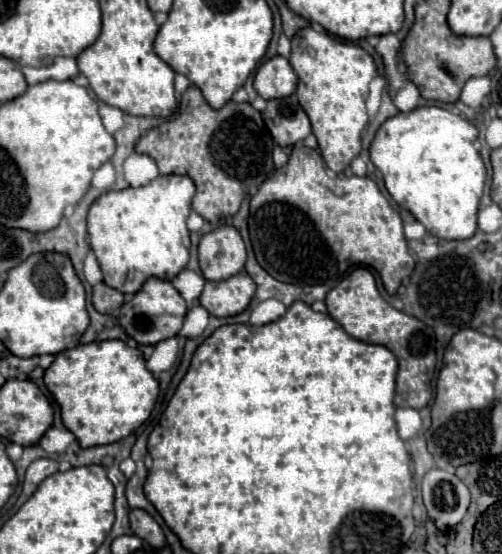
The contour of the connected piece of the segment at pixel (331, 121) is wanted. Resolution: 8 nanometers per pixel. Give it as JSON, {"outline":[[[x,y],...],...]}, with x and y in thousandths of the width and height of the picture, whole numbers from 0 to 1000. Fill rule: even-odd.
{"outline":[[[614,47],[582,69],[578,119],[594,134],[590,173],[618,213],[637,278],[649,300],[677,314],[717,278],[717,242],[733,224],[733,152],[749,137],[749,116],[725,87]]]}

